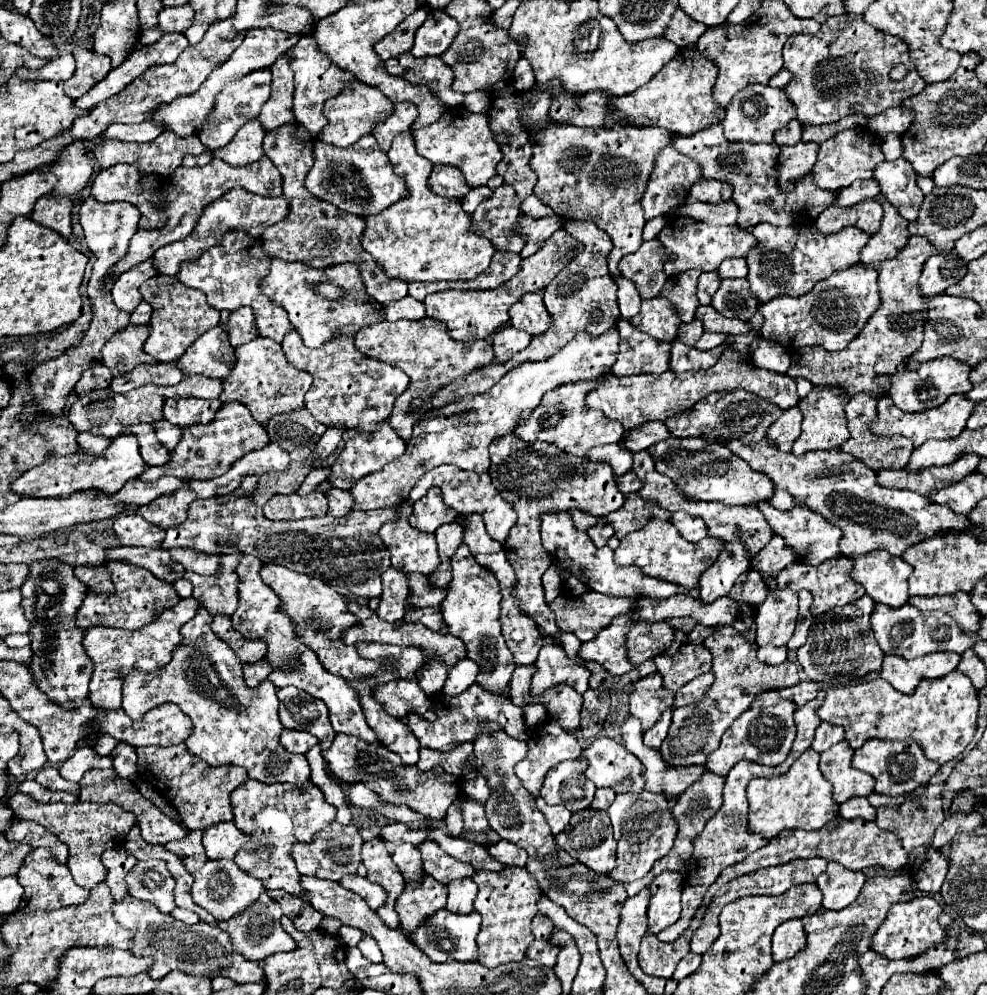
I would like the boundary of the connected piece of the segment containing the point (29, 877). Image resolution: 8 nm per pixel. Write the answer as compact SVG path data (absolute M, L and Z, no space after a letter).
M33 849L33 851L25 857L25 861L23 861L17 877L19 877L19 883L21 883L23 889L25 889L23 901L21 901L21 907L19 907L19 909L23 909L23 911L59 909L59 907L65 907L65 905L79 905L79 903L83 903L83 901L89 897L89 891L83 889L83 887L79 887L79 885L73 881L67 865L59 865L59 863L47 853L47 849Z

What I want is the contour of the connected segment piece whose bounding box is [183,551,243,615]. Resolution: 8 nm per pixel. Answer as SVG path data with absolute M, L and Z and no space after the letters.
M221 553L219 555L219 571L215 575L197 575L193 571L183 573L183 579L193 583L193 595L201 601L201 605L211 613L227 613L233 615L237 605L237 581L235 567L241 561L241 553Z

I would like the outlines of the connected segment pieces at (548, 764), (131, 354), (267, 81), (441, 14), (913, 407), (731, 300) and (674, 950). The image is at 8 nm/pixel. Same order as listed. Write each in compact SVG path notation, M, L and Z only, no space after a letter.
M549 721L541 725L529 739L529 753L515 765L515 773L523 787L533 797L539 797L545 773L563 759L577 759L579 753L581 745L577 739L563 727Z
M127 325L117 331L103 347L103 365L109 367L113 377L129 373L135 365L153 361L143 353L143 341L149 335L149 325Z
M259 69L259 71L243 77L243 81L237 81L235 85L227 85L227 89L223 89L223 93L219 93L219 101L215 101L215 109L211 111L211 117L207 117L207 121L203 123L203 129L197 133L201 143L209 151L213 151L217 147L225 147L231 141L231 137L235 137L235 133L247 121L251 121L259 115L261 107L267 103L269 97L271 97L271 71L269 69Z
M441 9L429 11L429 17L415 33L415 43L411 47L411 53L415 57L443 55L445 49L455 39L457 31L459 31L457 21L453 17L449 17L445 11L441 11Z
M935 359L927 363L907 361L893 375L893 385L887 391L887 395L903 411L925 411L925 409L941 405L953 393L967 393L971 389L969 371L971 371L969 365L963 365L955 359Z
M723 279L711 305L725 317L745 321L753 317L759 303L751 297L747 279Z
M697 909L695 917L689 923L689 929L685 929L673 943L661 943L651 935L649 931L641 939L639 949L639 965L647 975L669 979L677 967L677 963L689 953L689 939L695 927L699 927L701 921L701 909Z

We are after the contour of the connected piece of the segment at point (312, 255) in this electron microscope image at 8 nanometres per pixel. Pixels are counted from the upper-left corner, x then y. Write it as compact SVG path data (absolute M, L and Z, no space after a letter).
M299 123L283 125L279 129L267 131L263 139L263 151L273 161L273 165L279 169L283 177L283 197L289 203L289 215L279 221L277 225L271 225L261 235L261 247L269 257L279 257L285 261L303 261L311 267L325 267L325 265L337 265L337 263L355 263L359 265L363 283L367 293L379 301L389 303L395 299L401 299L407 295L407 283L401 279L387 277L385 269L373 261L373 257L361 247L361 233L363 233L363 219L355 217L351 213L339 211L335 205L307 193L303 185L303 163L311 163L313 159L313 145L315 139L309 137L307 129Z

